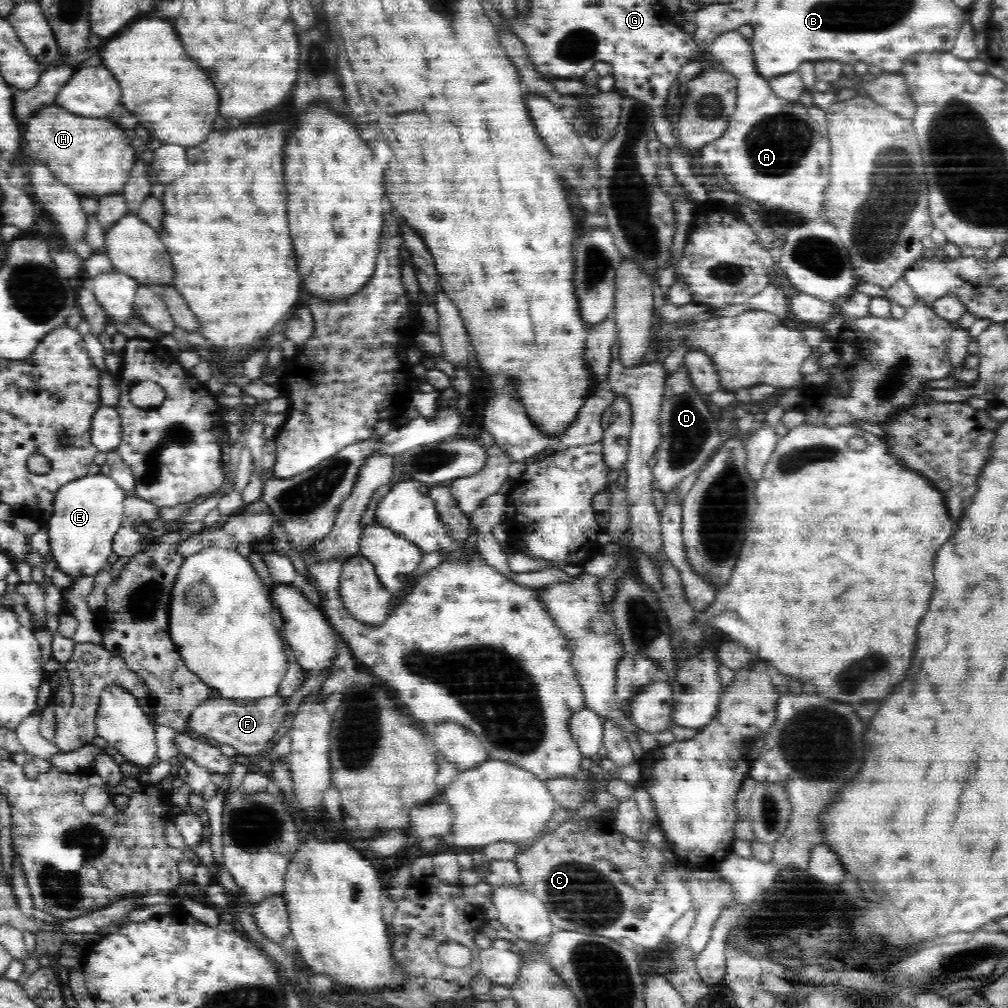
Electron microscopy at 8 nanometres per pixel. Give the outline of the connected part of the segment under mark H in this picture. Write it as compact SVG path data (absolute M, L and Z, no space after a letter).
M46 106L36 110L36 114L26 122L25 148L28 148L30 158L39 162L48 160L45 165L58 174L58 180L72 186L74 192L98 199L119 193L126 186L128 178L131 178L137 161L126 132L104 118L72 116L72 112L64 112L64 108Z

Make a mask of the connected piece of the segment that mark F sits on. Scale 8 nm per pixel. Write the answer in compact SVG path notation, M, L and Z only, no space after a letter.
M279 694L262 698L256 702L241 703L224 698L216 698L205 701L191 715L190 724L185 728L184 732L192 730L199 736L212 738L214 743L219 746L232 746L236 750L236 758L245 760L251 755L262 752L267 743L276 736L276 732L280 728L284 728L284 720L287 715L287 700Z

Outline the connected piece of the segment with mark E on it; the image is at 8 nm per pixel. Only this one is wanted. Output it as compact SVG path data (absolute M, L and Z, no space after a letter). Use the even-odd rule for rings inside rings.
M103 473L83 476L66 483L58 490L53 514L46 525L48 548L58 569L73 578L100 572L113 552L113 538L124 518L125 490L110 475Z

